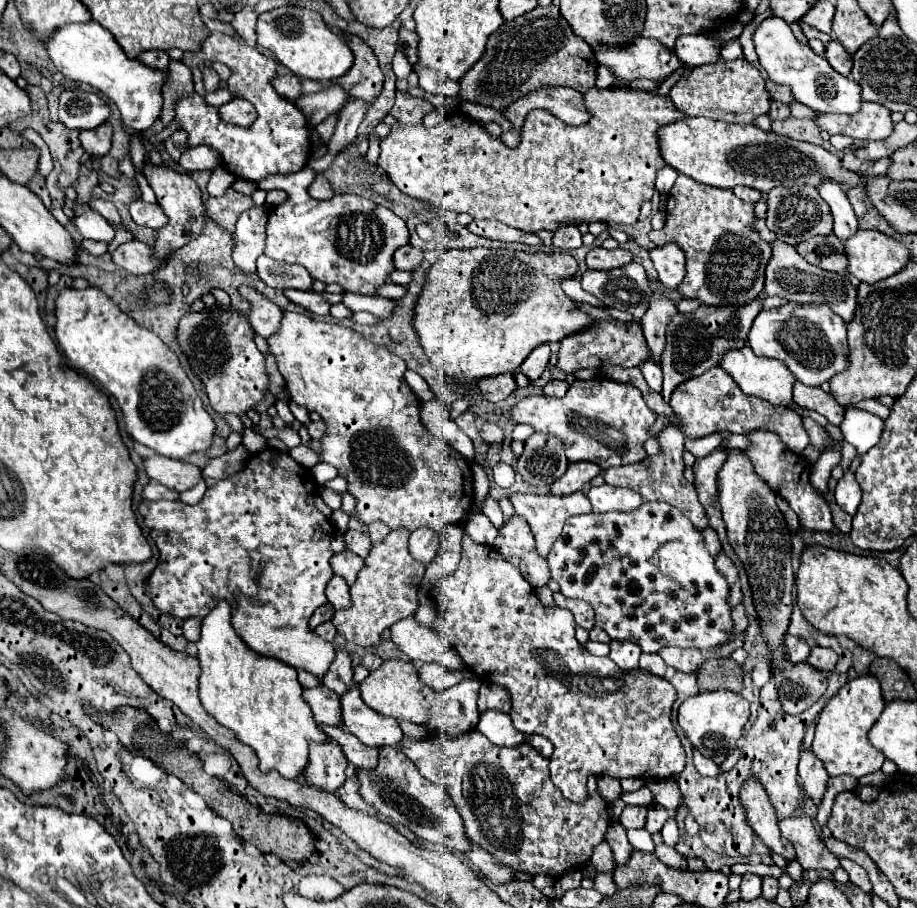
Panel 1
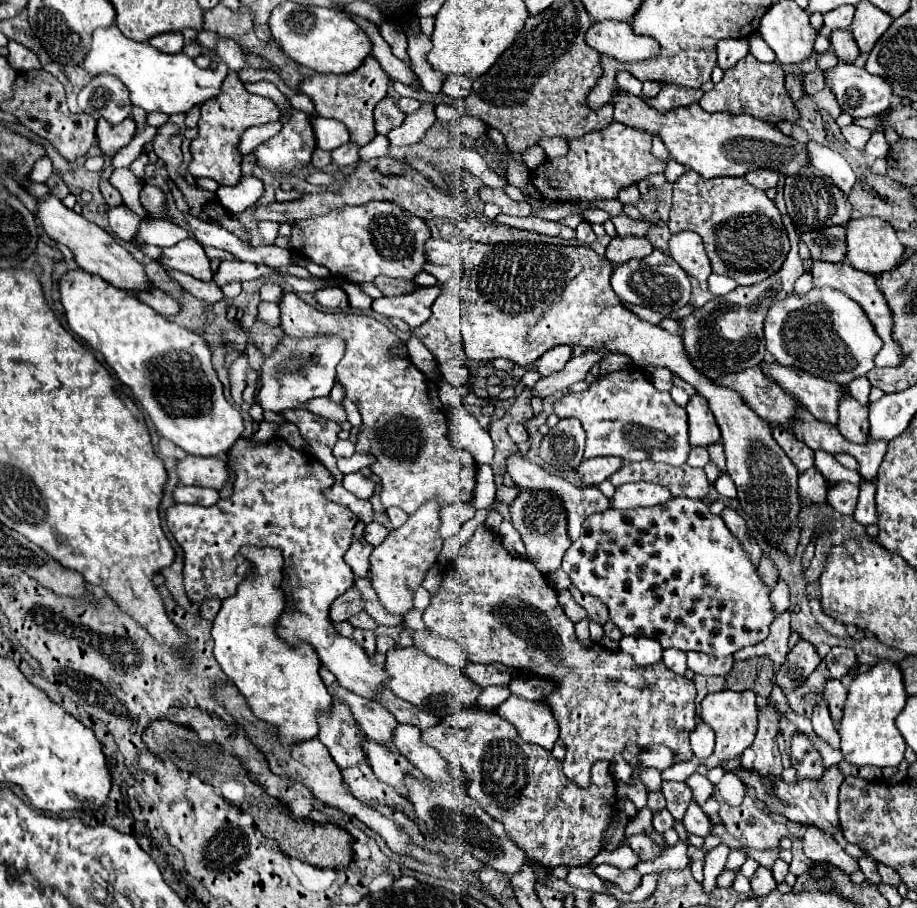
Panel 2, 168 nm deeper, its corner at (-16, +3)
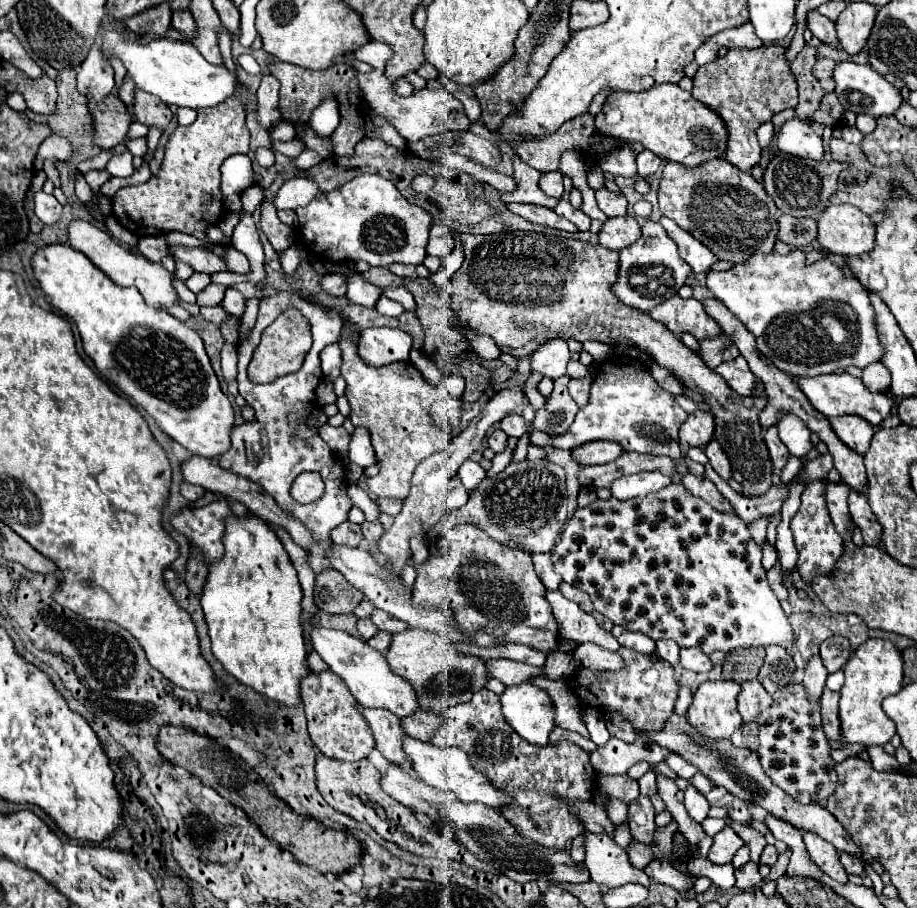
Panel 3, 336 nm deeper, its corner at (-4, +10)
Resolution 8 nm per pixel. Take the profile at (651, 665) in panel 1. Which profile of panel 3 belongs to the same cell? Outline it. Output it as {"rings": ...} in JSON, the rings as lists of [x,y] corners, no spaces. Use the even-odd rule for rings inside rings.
{"rings":[[[658,640],[656,642],[656,654],[662,660],[668,660],[672,666],[678,664],[678,654],[680,654],[680,646],[674,640]]]}

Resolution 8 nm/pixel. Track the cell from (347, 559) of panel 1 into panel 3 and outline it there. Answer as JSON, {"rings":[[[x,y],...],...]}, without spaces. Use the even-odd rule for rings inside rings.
{"rings":[[[350,520],[342,522],[340,526],[336,526],[330,532],[330,538],[336,544],[348,544],[348,546],[360,546],[360,542],[364,540],[362,530],[360,530],[360,524],[352,524]]]}

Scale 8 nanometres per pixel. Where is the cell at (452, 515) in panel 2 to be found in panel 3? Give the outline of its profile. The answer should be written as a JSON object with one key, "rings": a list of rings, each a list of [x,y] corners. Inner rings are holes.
{"rings":[[[452,478],[448,486],[450,486],[450,488],[444,490],[444,504],[446,504],[448,508],[458,508],[458,506],[462,506],[462,504],[468,500],[468,490],[464,488],[464,484],[462,484],[458,478]]]}

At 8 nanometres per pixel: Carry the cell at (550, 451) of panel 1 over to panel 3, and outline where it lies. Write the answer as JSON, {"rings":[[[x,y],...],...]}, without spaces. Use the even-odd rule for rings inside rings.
{"rings":[[[562,376],[560,380],[556,380],[552,396],[540,410],[536,410],[536,418],[534,418],[536,430],[546,432],[550,436],[558,436],[564,434],[574,422],[578,406],[568,394],[568,380],[570,376]]]}

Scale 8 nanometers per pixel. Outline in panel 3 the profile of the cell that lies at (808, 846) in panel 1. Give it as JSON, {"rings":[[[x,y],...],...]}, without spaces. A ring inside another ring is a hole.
{"rings":[[[806,832],[804,834],[804,842],[806,842],[806,850],[808,850],[808,856],[810,860],[824,872],[828,874],[832,880],[838,880],[838,882],[848,882],[848,874],[844,870],[844,866],[840,864],[840,858],[838,858],[838,852],[832,844],[828,844],[826,840],[822,840],[820,836],[812,834],[812,832]]]}

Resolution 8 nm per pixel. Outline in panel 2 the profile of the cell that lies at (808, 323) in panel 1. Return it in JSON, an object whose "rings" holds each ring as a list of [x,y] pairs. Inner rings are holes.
{"rings":[[[830,287],[776,301],[766,315],[764,337],[766,349],[780,365],[800,367],[842,387],[854,377],[864,377],[874,367],[874,357],[882,349],[882,339],[876,335],[862,307],[842,291]]]}

